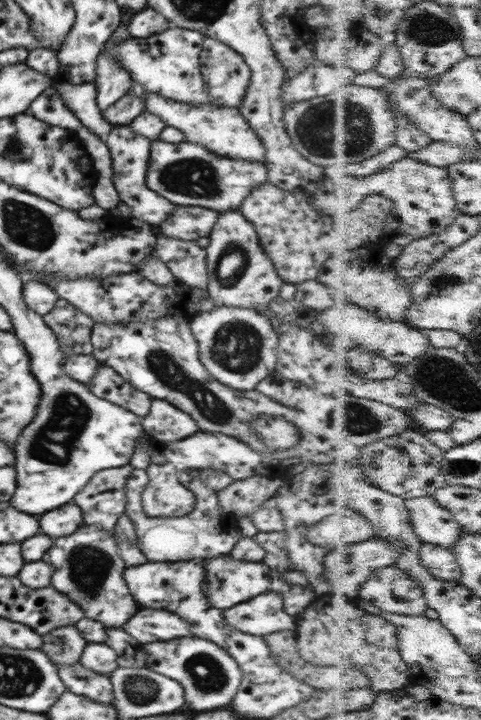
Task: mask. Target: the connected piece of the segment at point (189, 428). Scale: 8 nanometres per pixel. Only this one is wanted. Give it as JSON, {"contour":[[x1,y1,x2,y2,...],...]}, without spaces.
{"contour":[[154,399,149,413,142,417,142,426,151,441,172,442,198,432,190,414,161,399]]}

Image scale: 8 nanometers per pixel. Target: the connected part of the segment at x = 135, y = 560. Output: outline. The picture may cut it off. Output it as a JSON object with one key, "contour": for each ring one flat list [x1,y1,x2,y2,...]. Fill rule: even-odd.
{"contour":[[123,513,118,519,113,531,118,540,120,557,124,559,126,568,138,566,141,565,142,562,146,562,146,555,144,555,144,553,140,551,140,547,138,547,136,527,134,527,134,523,130,523,130,517,128,517,126,513]]}

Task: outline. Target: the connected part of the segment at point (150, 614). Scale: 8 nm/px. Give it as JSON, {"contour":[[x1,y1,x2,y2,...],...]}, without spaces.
{"contour":[[140,610,122,630,141,644,190,637,190,624,166,610]]}

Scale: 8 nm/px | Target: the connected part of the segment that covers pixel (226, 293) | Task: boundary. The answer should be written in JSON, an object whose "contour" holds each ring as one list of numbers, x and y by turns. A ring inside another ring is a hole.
{"contour":[[238,209,220,213,210,235,207,236,210,243,205,250,210,282,205,292,212,297,214,305,218,307,252,309,268,305,271,300,276,299,280,286,285,282,260,246,260,239,254,226,250,222,246,224,242,218,236,218,238,214]]}

